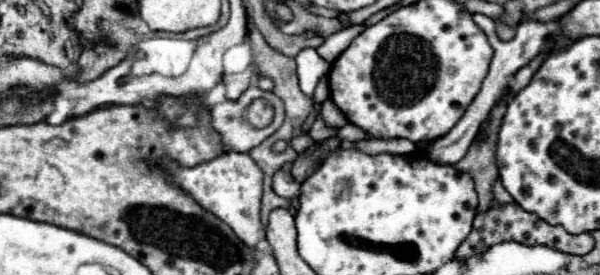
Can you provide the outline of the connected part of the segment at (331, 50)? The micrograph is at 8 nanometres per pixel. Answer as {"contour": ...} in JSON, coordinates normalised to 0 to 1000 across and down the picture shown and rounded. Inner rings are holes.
{"contour":[[[582,95],[582,102],[572,102],[568,116],[562,116],[562,124],[552,124],[552,131],[545,131],[542,138],[542,153],[528,175],[528,196],[538,211],[538,218],[545,218],[548,233],[585,160],[585,145],[595,131],[595,124],[602,124],[608,102],[605,95]]]}

